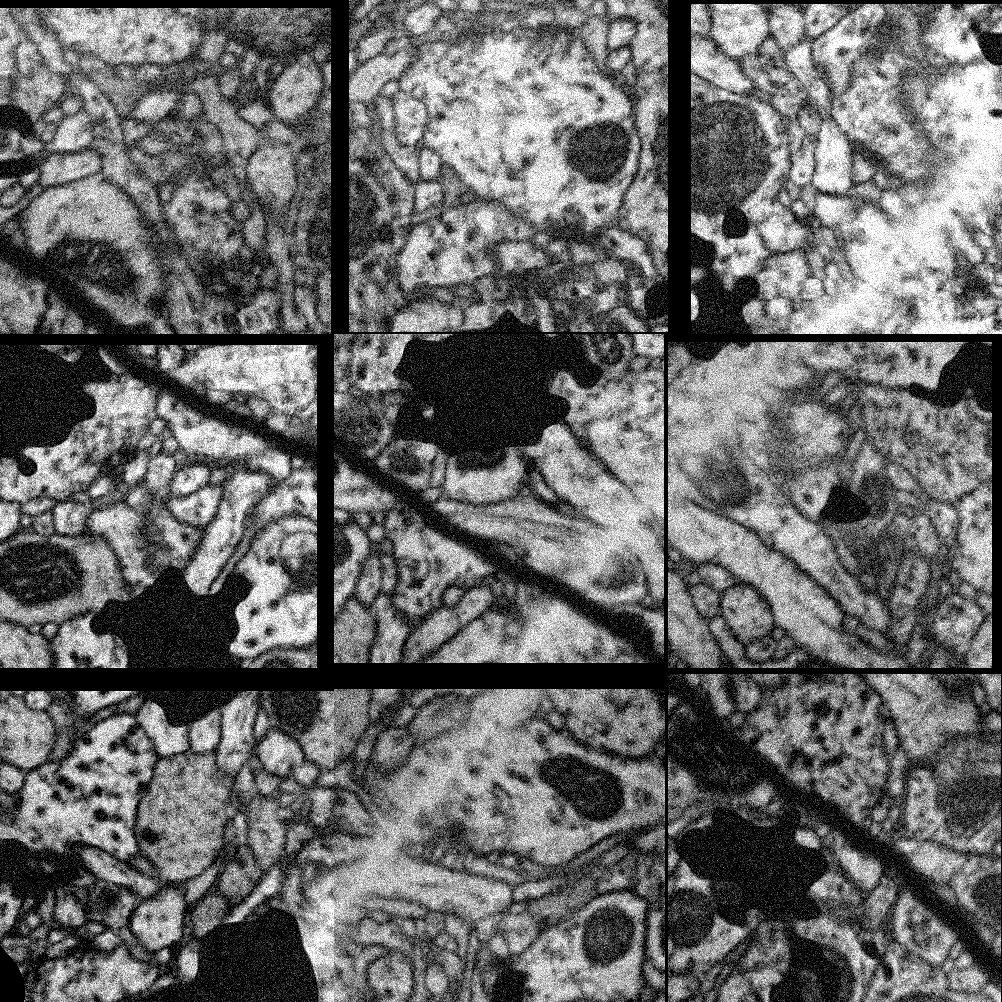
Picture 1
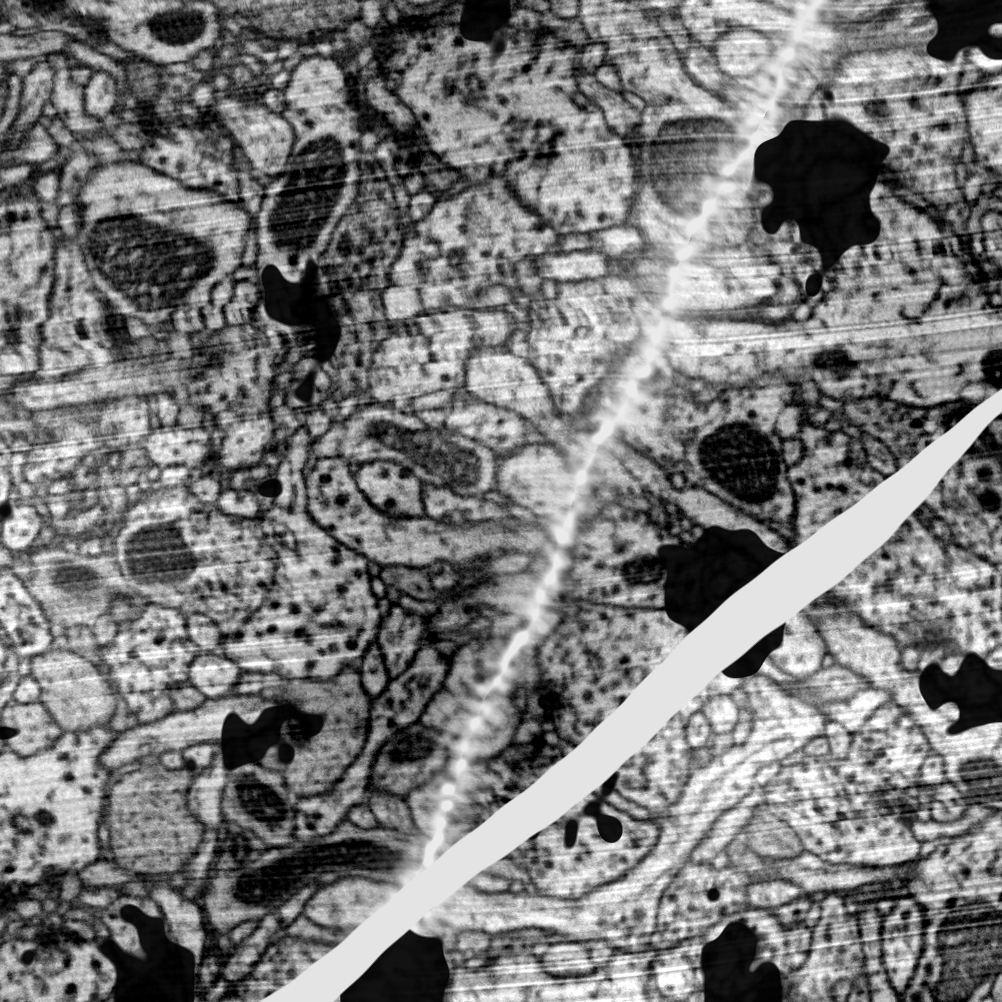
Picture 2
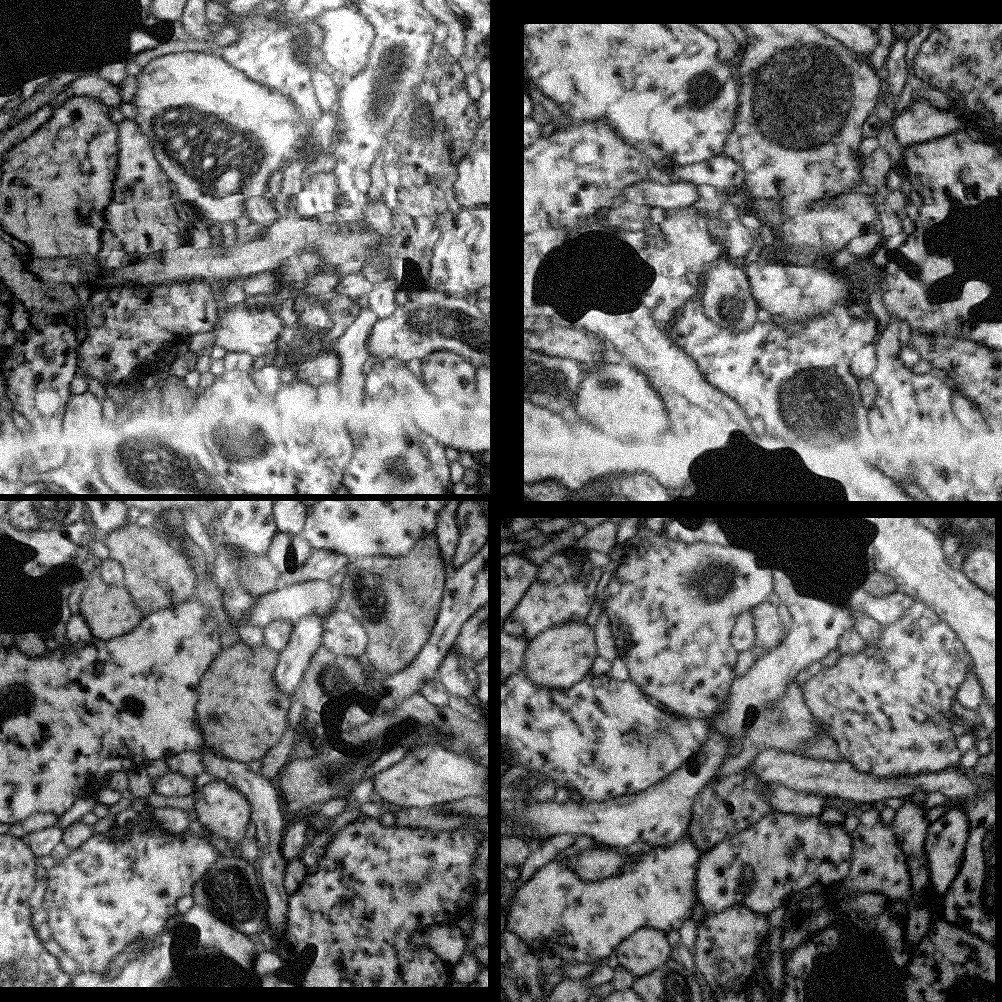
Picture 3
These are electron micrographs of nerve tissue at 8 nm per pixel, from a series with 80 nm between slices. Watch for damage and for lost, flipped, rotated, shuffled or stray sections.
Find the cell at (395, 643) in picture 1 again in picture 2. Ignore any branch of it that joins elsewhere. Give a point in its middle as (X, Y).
(400, 638)

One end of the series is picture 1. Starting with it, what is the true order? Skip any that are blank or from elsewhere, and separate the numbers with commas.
1, 3, 2

